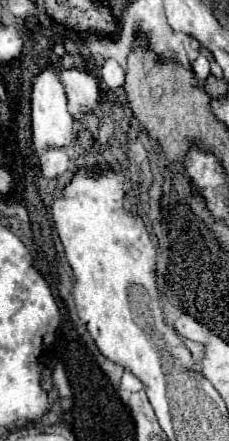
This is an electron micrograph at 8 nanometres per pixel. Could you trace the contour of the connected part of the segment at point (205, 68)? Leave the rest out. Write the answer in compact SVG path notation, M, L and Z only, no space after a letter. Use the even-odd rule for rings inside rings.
M202 52L194 62L192 62L192 70L196 72L196 76L200 80L206 80L210 76L210 62L208 62L208 56L206 52Z

